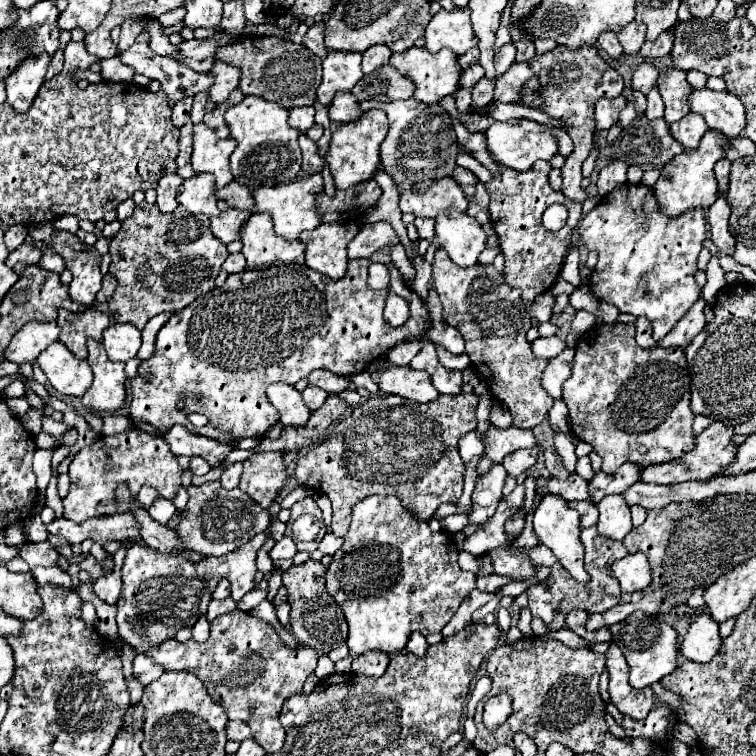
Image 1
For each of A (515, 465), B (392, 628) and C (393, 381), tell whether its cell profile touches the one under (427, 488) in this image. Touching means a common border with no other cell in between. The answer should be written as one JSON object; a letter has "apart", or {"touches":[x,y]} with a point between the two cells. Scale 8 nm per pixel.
{"A":"apart","B":{"touches":[370,495]},"C":{"touches":[409,399]}}

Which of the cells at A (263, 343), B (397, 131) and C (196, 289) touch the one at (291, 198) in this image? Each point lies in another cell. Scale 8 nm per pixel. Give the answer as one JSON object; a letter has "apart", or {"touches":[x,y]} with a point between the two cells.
{"A":"apart","B":"apart","C":"apart"}

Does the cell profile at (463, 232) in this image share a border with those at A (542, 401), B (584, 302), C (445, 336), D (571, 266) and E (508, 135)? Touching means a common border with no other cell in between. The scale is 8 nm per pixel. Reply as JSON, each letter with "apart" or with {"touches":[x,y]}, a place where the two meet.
{"A":{"touches":[453,261]},"B":"apart","C":"apart","D":"apart","E":"apart"}

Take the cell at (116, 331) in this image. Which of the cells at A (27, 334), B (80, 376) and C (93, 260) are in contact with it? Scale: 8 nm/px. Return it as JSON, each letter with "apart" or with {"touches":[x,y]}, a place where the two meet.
{"A":"apart","B":"apart","C":"apart"}

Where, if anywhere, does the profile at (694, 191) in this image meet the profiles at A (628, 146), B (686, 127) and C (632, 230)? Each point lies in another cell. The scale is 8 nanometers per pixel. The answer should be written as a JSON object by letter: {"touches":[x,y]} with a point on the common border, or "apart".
{"A":{"touches":[671,158]},"B":{"touches":[698,143]},"C":{"touches":[670,215]}}

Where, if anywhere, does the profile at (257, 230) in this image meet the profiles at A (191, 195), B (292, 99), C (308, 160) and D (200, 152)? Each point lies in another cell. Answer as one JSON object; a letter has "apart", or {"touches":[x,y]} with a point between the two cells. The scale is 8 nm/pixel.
{"A":"apart","B":"apart","C":"apart","D":"apart"}

